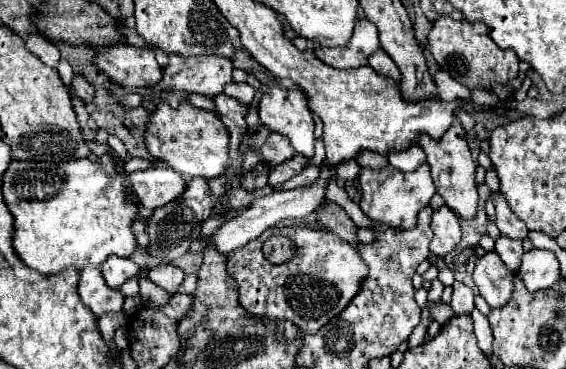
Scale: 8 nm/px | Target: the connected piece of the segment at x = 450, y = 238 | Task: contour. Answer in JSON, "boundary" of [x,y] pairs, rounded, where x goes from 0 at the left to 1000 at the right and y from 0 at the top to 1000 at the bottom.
{"boundary":[[[790,556],[776,561],[765,588],[761,588],[761,621],[765,621],[765,648],[761,648],[761,686],[772,696],[786,696],[797,686],[811,653],[814,653],[814,615],[811,615],[811,588],[790,566]]]}

